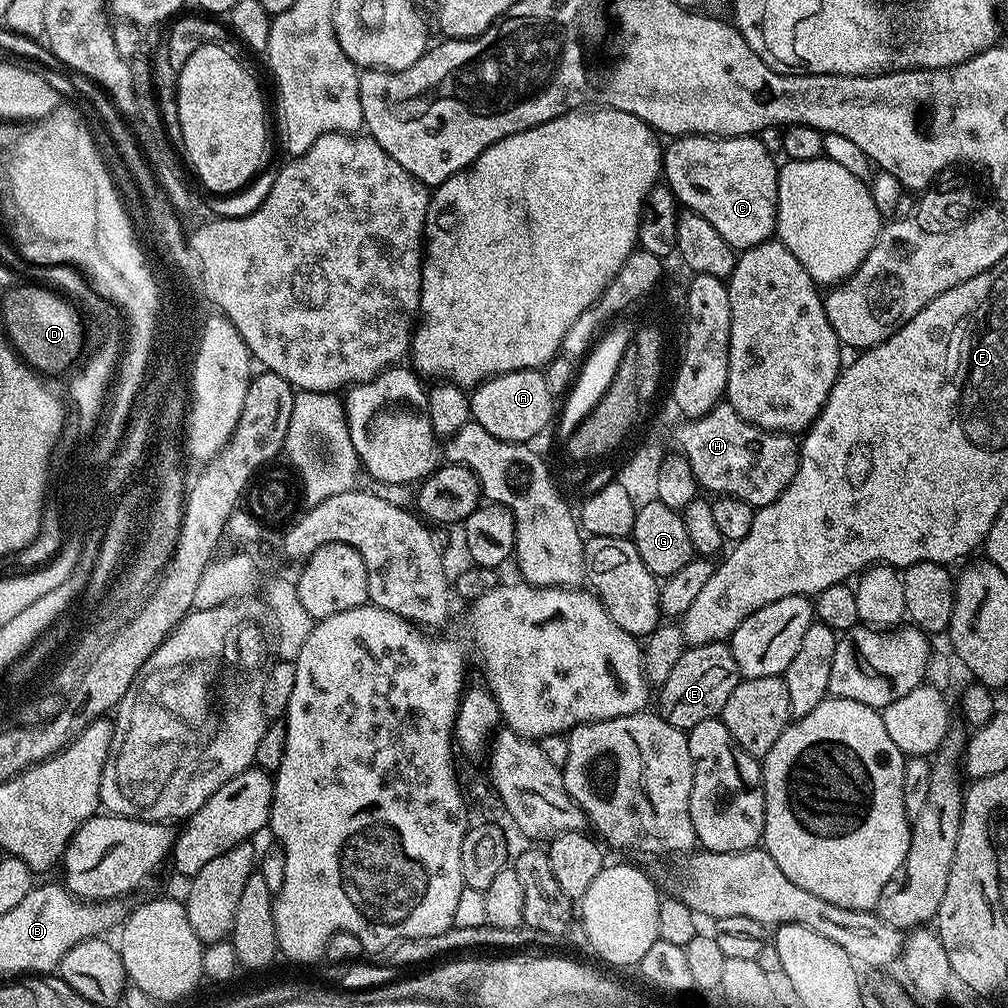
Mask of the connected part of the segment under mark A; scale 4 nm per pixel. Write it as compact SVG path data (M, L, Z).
M534 368L492 376L471 389L468 397L471 419L480 424L482 430L490 430L494 438L515 444L532 442L548 423L553 423L552 404L554 397L546 386L543 371Z

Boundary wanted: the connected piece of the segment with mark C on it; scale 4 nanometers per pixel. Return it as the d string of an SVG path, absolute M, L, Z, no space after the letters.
M678 136L669 144L672 145L663 149L662 176L687 211L706 218L725 242L737 250L773 239L778 164L756 136Z

